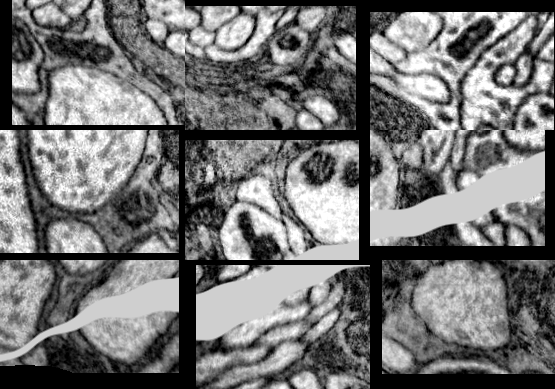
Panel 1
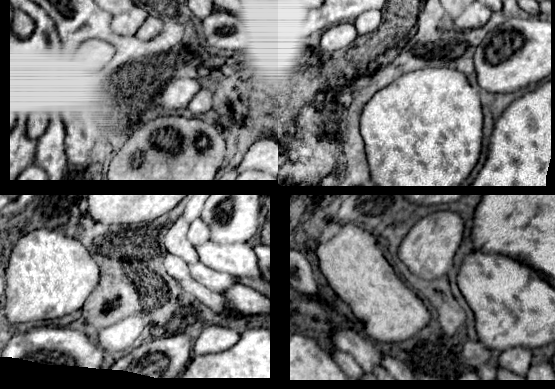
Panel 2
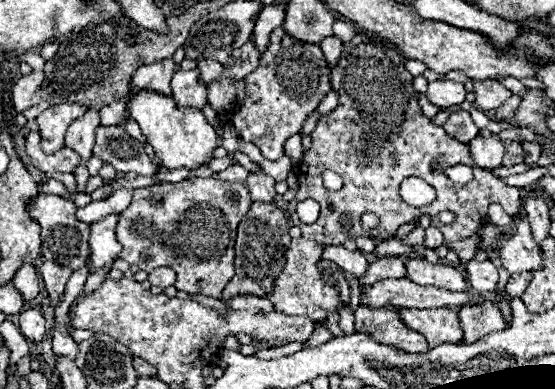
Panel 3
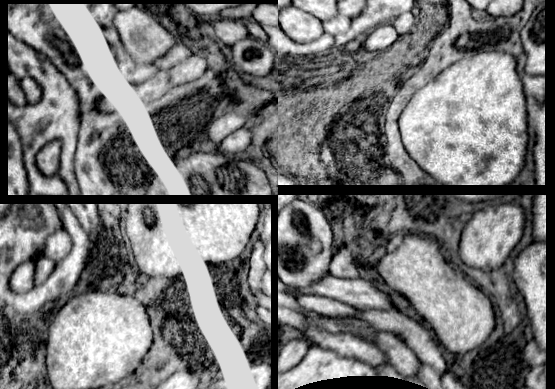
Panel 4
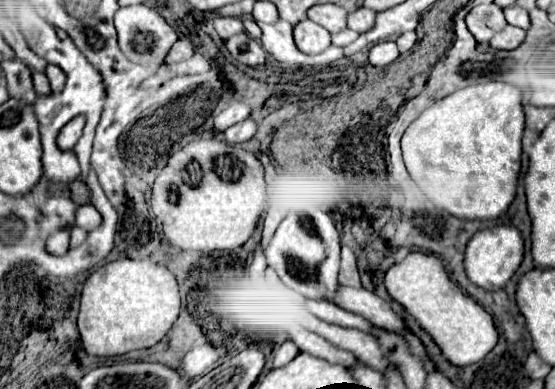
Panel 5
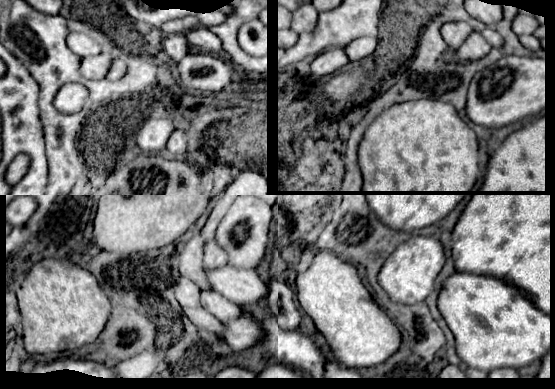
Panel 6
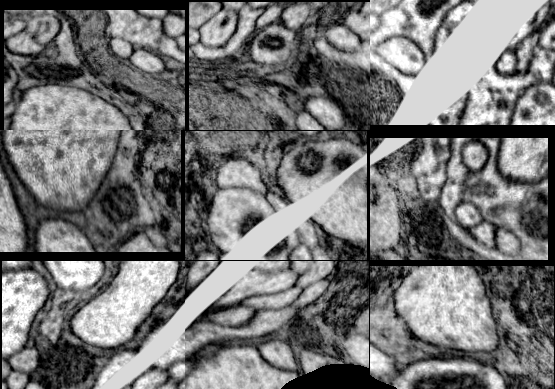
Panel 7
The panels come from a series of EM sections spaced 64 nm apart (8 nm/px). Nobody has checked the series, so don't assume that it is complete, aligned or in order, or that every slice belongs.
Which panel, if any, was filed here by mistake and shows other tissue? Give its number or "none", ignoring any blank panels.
3

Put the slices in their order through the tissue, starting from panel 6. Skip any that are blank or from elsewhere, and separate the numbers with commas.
6, 2, 7, 1, 4, 5

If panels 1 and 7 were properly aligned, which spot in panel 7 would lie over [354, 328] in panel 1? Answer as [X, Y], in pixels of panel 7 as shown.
[329, 304]

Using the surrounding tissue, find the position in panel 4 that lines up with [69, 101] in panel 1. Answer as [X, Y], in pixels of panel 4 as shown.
[499, 87]

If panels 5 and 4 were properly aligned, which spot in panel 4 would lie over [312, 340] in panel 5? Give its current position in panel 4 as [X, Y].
[323, 333]

